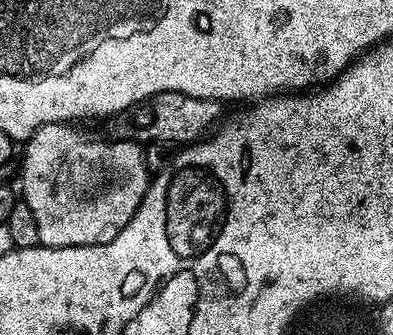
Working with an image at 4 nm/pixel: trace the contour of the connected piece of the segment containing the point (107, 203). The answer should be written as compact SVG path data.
M44 122L42 127L36 127L26 140L27 148L21 151L21 199L29 205L29 209L33 209L39 242L45 247L92 247L113 241L113 237L131 223L133 213L137 213L147 192L147 159L143 156L144 148L138 142L115 137L110 143L107 139L94 139L77 128L70 123Z

